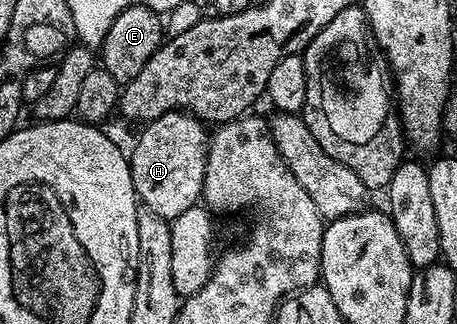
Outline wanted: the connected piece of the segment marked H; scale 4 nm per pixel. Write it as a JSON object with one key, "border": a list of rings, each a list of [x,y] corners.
{"border":[[[182,110],[164,112],[144,128],[147,129],[140,134],[135,149],[129,152],[135,195],[146,211],[170,222],[200,203],[209,132],[204,121]]]}

